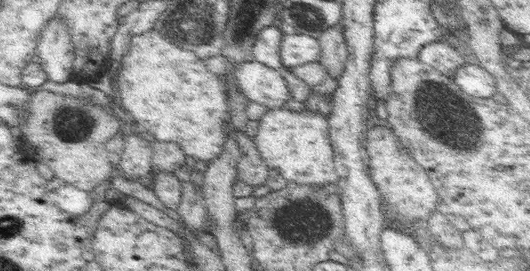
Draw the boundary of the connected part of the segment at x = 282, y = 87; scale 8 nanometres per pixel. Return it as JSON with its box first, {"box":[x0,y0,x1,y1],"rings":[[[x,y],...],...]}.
{"box":[235,62,291,108],"rings":[[[241,62],[235,68],[238,86],[248,100],[268,108],[281,107],[291,99],[286,83],[279,71],[259,62]]]}

